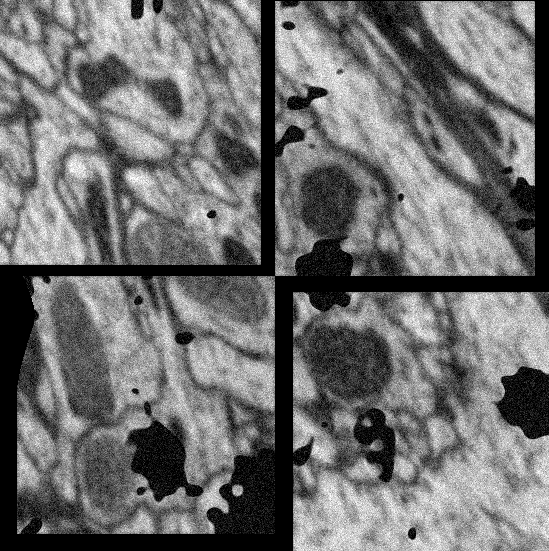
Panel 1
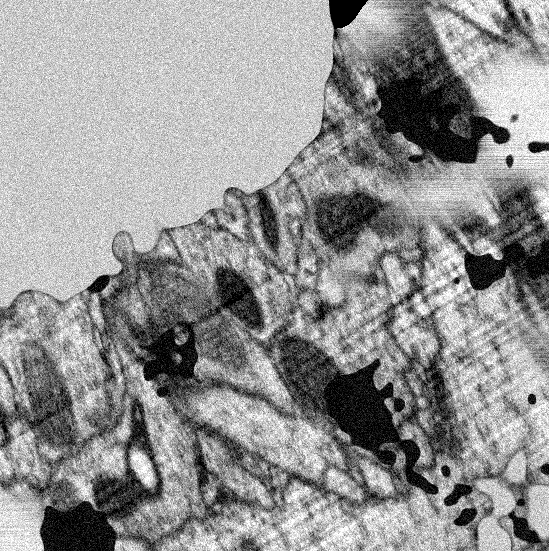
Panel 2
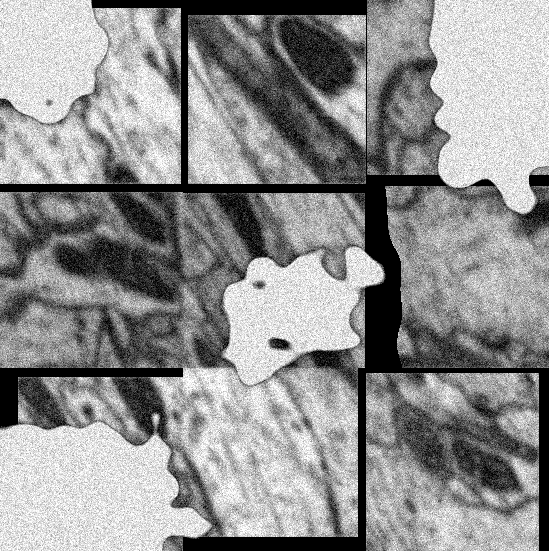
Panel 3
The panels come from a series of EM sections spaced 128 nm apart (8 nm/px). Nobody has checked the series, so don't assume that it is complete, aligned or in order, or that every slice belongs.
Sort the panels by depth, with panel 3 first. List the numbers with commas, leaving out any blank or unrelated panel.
3, 1, 2

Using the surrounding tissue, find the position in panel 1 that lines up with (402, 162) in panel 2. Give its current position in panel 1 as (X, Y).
(391, 130)

